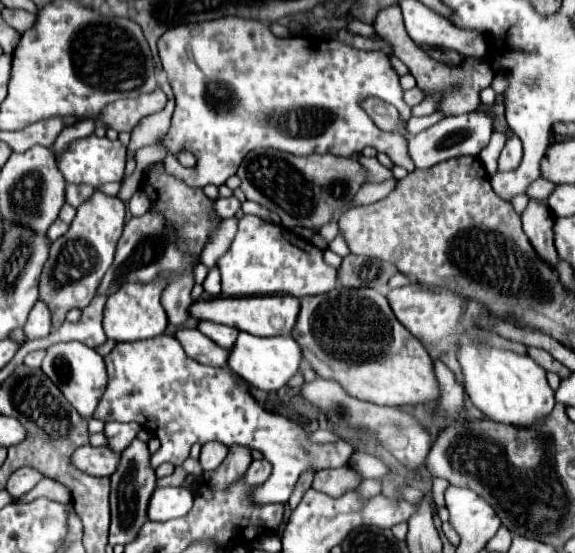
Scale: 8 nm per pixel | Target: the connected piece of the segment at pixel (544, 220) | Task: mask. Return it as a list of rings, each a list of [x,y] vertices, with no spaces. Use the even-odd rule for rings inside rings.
[[[529,199],[527,209],[521,213],[521,221],[523,221],[523,231],[531,239],[531,245],[535,247],[535,251],[539,251],[539,255],[555,267],[557,263],[557,251],[553,245],[555,215],[551,215],[551,209],[535,199]]]

